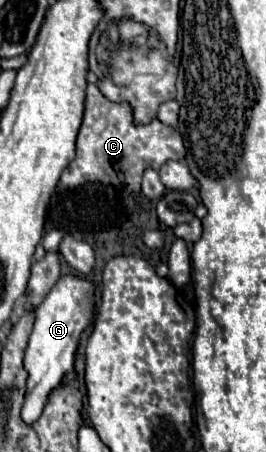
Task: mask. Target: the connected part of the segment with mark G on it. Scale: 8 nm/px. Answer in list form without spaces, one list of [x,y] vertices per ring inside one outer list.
[[[64,275],[52,287],[52,293],[44,297],[44,305],[36,309],[36,321],[30,335],[30,343],[26,349],[24,365],[28,371],[28,389],[26,401],[22,405],[22,419],[24,423],[34,423],[42,409],[46,395],[60,385],[64,373],[74,367],[74,355],[80,343],[80,337],[86,327],[92,323],[94,311],[94,283],[80,275]]]

